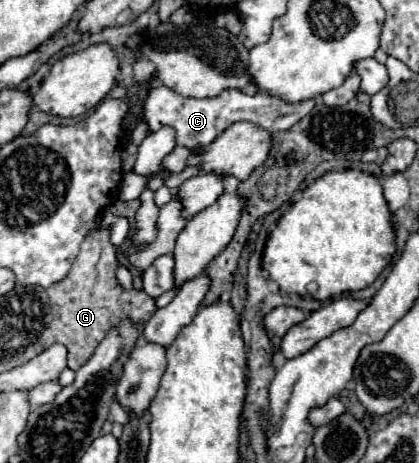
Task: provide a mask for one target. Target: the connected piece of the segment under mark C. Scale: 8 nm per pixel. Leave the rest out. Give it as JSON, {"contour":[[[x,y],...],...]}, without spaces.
{"contour":[[[153,87],[145,99],[141,121],[147,123],[149,133],[159,131],[161,127],[171,127],[175,129],[175,141],[177,145],[183,145],[187,149],[195,147],[205,147],[215,139],[215,135],[221,135],[229,125],[237,121],[251,121],[253,125],[265,129],[265,131],[285,131],[291,129],[299,119],[303,119],[309,111],[313,109],[313,101],[303,101],[303,103],[283,103],[279,99],[267,99],[267,95],[257,93],[257,95],[245,95],[239,89],[225,89],[215,97],[207,99],[193,99],[193,97],[183,97],[169,87]]]}

